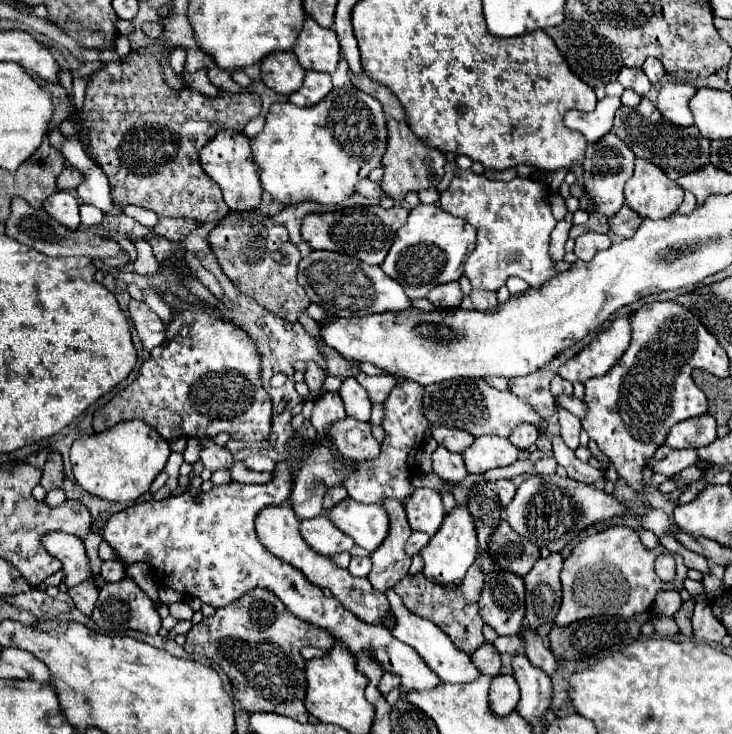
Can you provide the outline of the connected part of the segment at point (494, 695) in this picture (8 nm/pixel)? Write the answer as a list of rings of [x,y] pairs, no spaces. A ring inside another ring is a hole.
[[[496,675],[490,683],[490,709],[496,715],[506,717],[508,713],[516,709],[518,701],[520,701],[520,691],[518,691],[518,683],[514,681],[514,677]]]

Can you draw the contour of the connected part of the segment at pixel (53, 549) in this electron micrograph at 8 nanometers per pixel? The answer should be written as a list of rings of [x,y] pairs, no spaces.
[[[50,531],[50,533],[42,535],[42,547],[52,557],[62,561],[64,573],[66,573],[64,583],[68,587],[74,587],[74,585],[86,581],[88,577],[92,577],[88,557],[84,553],[84,545],[78,537],[72,537],[70,533],[62,533],[62,531]]]

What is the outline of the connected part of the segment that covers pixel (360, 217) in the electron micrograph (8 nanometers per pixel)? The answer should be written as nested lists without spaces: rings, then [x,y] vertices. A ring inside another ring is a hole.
[[[356,205],[342,211],[330,211],[330,213],[310,213],[302,221],[302,239],[312,249],[326,249],[344,253],[350,257],[356,257],[368,265],[382,265],[382,261],[388,255],[388,249],[392,245],[394,233],[406,223],[408,211],[402,207],[384,209],[380,205]]]

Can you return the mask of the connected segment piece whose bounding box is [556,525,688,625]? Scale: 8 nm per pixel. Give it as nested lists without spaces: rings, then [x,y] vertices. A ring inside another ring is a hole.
[[[614,525],[606,531],[588,535],[580,543],[574,545],[570,557],[564,561],[562,567],[562,607],[556,617],[558,625],[570,625],[582,617],[594,617],[598,613],[634,617],[652,607],[658,589],[674,589],[682,591],[682,581],[686,577],[688,567],[684,565],[682,557],[676,553],[676,577],[672,583],[664,583],[654,573],[654,559],[662,553],[664,547],[656,547],[648,551],[642,547],[638,539],[638,531],[630,527]]]

